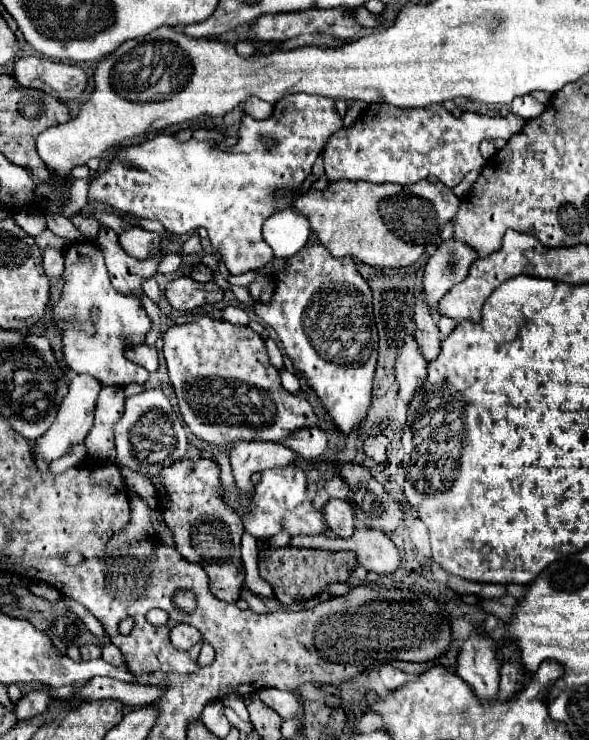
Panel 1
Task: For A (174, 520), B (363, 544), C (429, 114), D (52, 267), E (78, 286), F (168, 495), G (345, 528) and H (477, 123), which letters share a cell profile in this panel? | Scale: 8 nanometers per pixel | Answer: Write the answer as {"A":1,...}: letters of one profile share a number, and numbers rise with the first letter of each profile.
{"A":1,"B":2,"C":3,"D":4,"E":5,"F":1,"G":6,"H":3}

